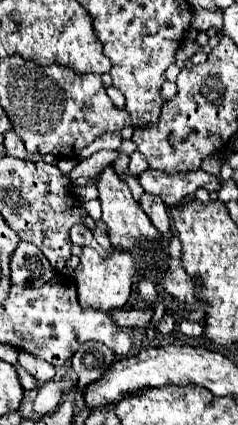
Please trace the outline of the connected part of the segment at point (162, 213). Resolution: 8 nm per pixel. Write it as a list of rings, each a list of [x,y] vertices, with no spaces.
[[[143,194],[141,200],[139,200],[139,204],[145,210],[145,214],[149,216],[149,220],[153,222],[153,226],[161,234],[169,234],[169,230],[171,230],[171,226],[169,226],[169,214],[167,214],[167,206],[163,204],[163,200],[159,196]]]

